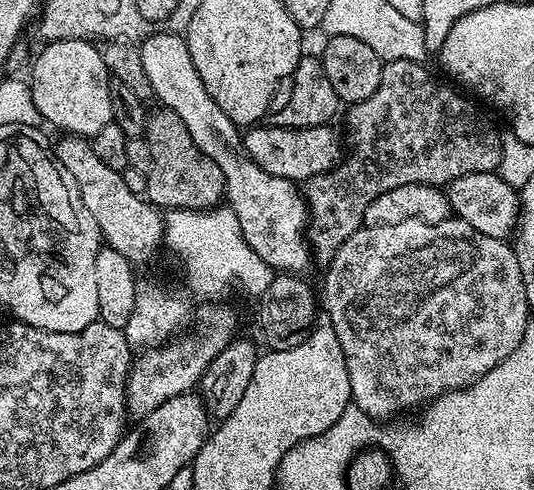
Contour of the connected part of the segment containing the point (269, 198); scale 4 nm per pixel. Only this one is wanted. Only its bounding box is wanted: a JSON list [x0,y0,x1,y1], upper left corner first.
[138,33,313,274]

